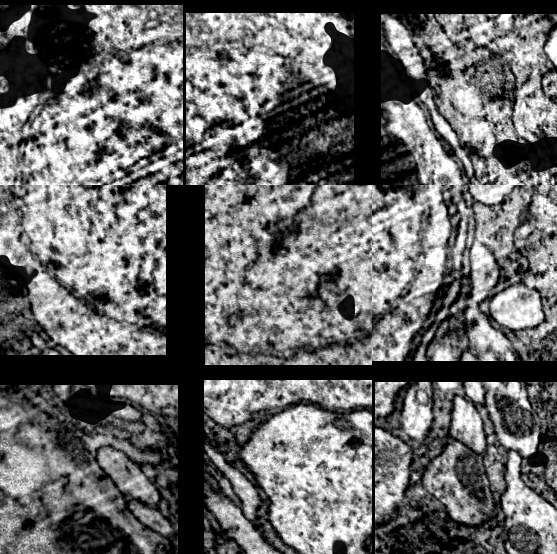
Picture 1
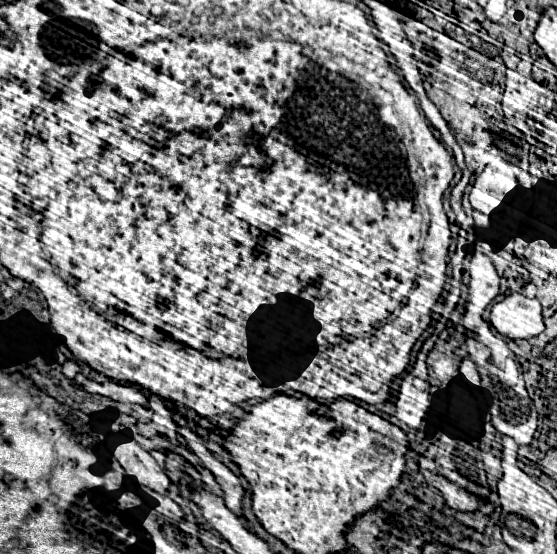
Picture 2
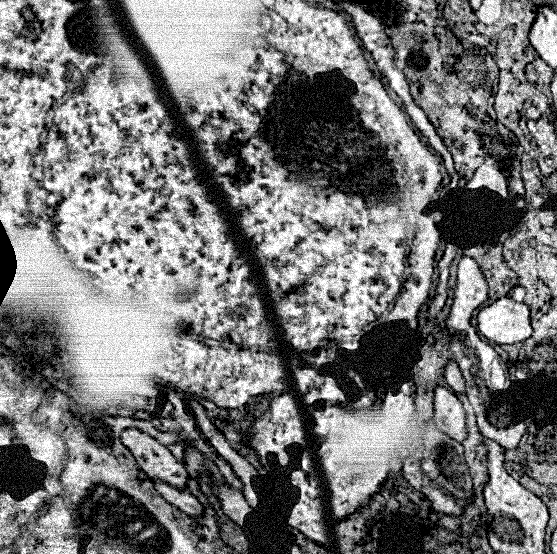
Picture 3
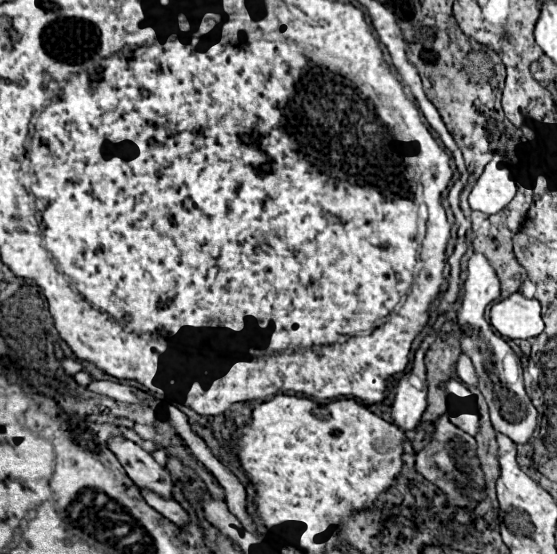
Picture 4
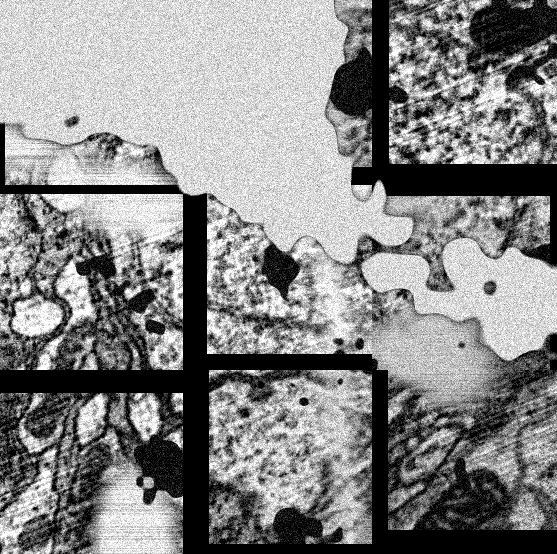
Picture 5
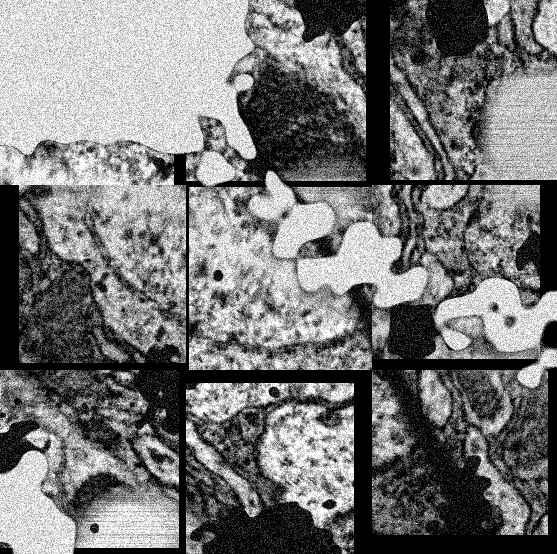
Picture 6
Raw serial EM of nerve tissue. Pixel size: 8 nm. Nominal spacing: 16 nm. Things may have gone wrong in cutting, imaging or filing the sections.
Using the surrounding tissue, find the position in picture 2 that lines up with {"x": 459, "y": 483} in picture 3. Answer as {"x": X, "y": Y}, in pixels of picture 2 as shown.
{"x": 473, "y": 478}

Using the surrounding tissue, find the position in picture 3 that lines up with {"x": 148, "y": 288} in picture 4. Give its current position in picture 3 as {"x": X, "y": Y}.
{"x": 168, "y": 280}

